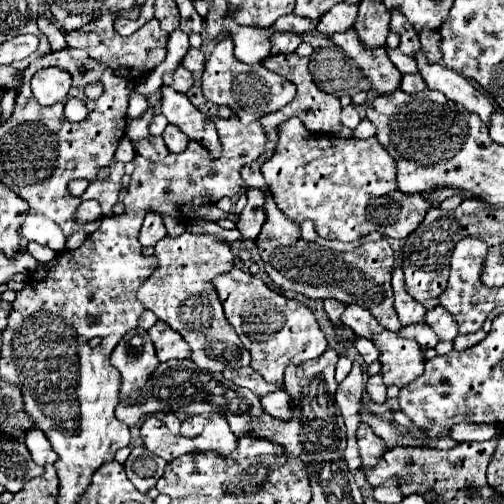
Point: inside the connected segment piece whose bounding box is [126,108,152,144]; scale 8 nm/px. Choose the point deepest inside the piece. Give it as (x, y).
(137, 129)

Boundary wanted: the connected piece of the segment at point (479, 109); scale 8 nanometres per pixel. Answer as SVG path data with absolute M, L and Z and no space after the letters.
M422 52L416 54L416 62L418 62L420 74L422 74L422 78L424 78L424 82L428 84L430 90L442 92L452 102L468 108L468 112L476 112L480 116L480 120L484 124L488 124L488 120L492 118L492 112L494 112L494 106L464 76L448 70L446 66L428 64Z

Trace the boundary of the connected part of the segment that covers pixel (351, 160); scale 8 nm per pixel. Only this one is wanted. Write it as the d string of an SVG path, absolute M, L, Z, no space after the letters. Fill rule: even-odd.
M300 118L280 124L278 146L260 170L288 220L294 224L312 220L318 236L340 242L360 240L374 230L386 238L406 238L432 206L426 196L398 190L394 158L376 138L358 140L314 134L304 128Z

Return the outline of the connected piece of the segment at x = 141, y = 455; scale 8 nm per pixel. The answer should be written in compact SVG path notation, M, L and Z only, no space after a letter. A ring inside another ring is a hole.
M134 446L128 460L124 462L124 470L128 480L136 486L138 492L146 494L152 486L156 486L158 478L164 474L166 462L160 456L154 456L144 446Z

